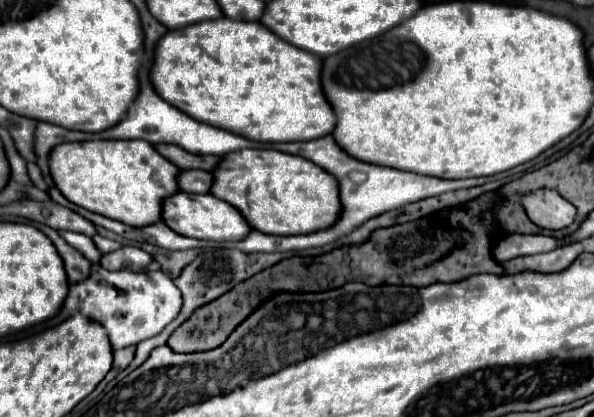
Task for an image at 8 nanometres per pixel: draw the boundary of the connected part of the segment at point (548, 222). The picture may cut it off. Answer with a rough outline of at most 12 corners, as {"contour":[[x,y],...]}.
{"contour":[[551,189],[521,197],[545,229],[569,227],[575,207]]}

